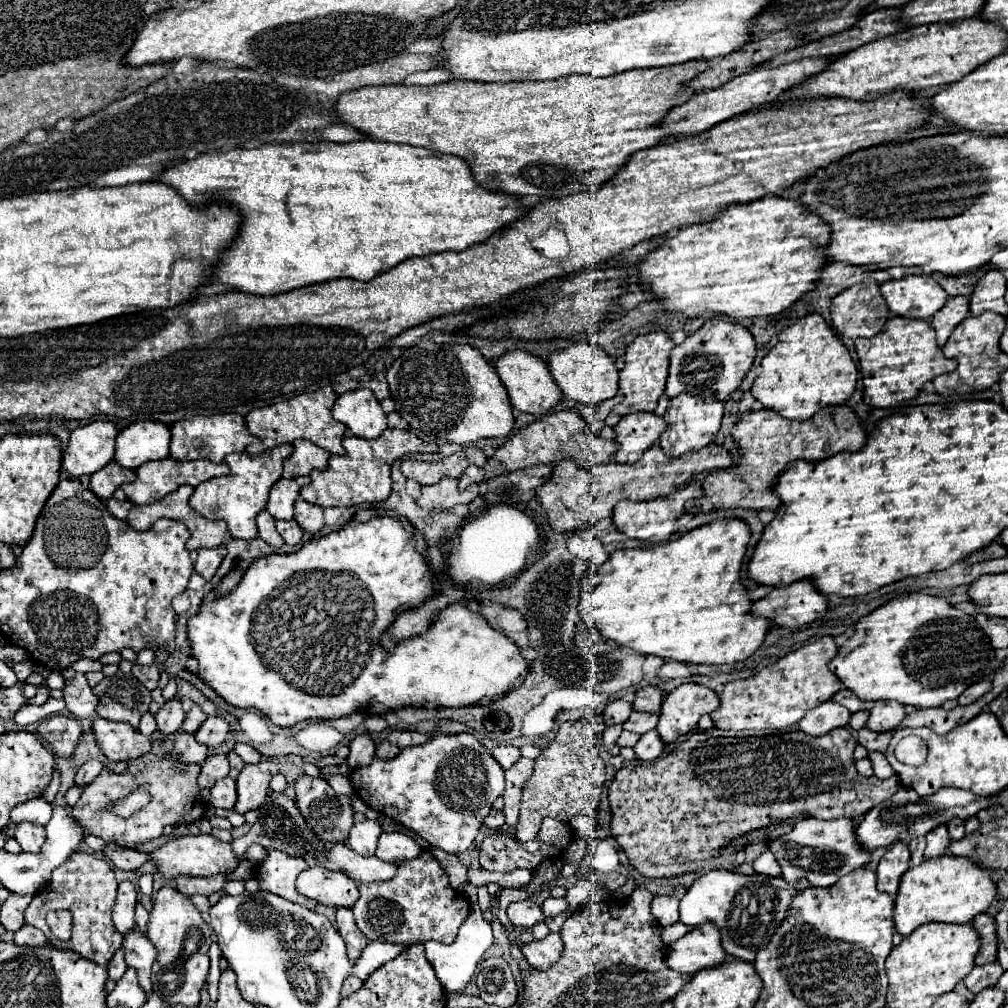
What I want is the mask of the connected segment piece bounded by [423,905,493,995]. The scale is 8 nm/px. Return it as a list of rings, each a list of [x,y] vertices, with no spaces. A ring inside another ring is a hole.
[[[475,905],[467,917],[467,921],[463,923],[463,927],[459,927],[459,935],[455,939],[455,943],[451,945],[445,945],[445,943],[437,943],[437,941],[427,941],[423,947],[425,947],[425,955],[427,955],[427,961],[433,965],[443,989],[447,995],[451,993],[463,993],[467,983],[471,981],[473,973],[475,973],[475,967],[477,963],[481,961],[483,953],[491,947],[493,943],[493,933],[491,933],[491,925],[487,921],[483,921],[481,917],[481,911],[479,907]]]

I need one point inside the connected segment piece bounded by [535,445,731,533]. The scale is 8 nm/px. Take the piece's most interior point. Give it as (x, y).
(572, 498)

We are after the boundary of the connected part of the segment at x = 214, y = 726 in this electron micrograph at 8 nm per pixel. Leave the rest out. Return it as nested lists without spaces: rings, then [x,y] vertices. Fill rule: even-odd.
[[[211,715],[211,717],[207,717],[207,721],[199,727],[199,733],[195,733],[195,739],[197,739],[201,745],[213,749],[213,747],[219,747],[219,745],[225,741],[227,731],[229,731],[227,721],[221,719],[221,717],[213,717],[213,715]]]

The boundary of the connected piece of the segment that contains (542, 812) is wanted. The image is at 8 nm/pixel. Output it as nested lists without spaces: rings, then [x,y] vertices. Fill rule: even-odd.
[[[565,721],[553,743],[541,751],[535,759],[535,771],[523,787],[521,815],[515,831],[515,839],[527,843],[535,839],[541,821],[545,817],[571,821],[575,815],[595,817],[601,805],[601,791],[605,783],[605,763],[601,759],[597,735],[587,721]],[[595,813],[595,815],[593,815]]]

